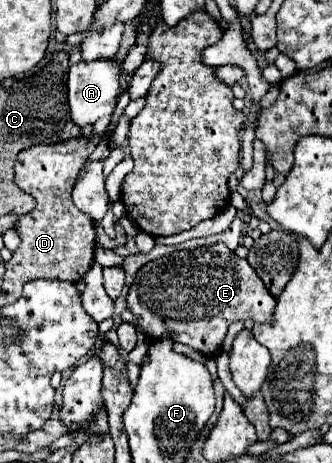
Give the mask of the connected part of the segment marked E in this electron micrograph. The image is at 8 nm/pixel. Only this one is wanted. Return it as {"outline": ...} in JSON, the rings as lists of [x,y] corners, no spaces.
{"outline":[[[213,243],[191,251],[175,251],[143,265],[129,287],[127,309],[139,319],[149,339],[173,331],[175,341],[215,357],[233,321],[251,317],[255,323],[269,323],[275,297],[263,287],[247,259],[239,259],[225,243]]]}

